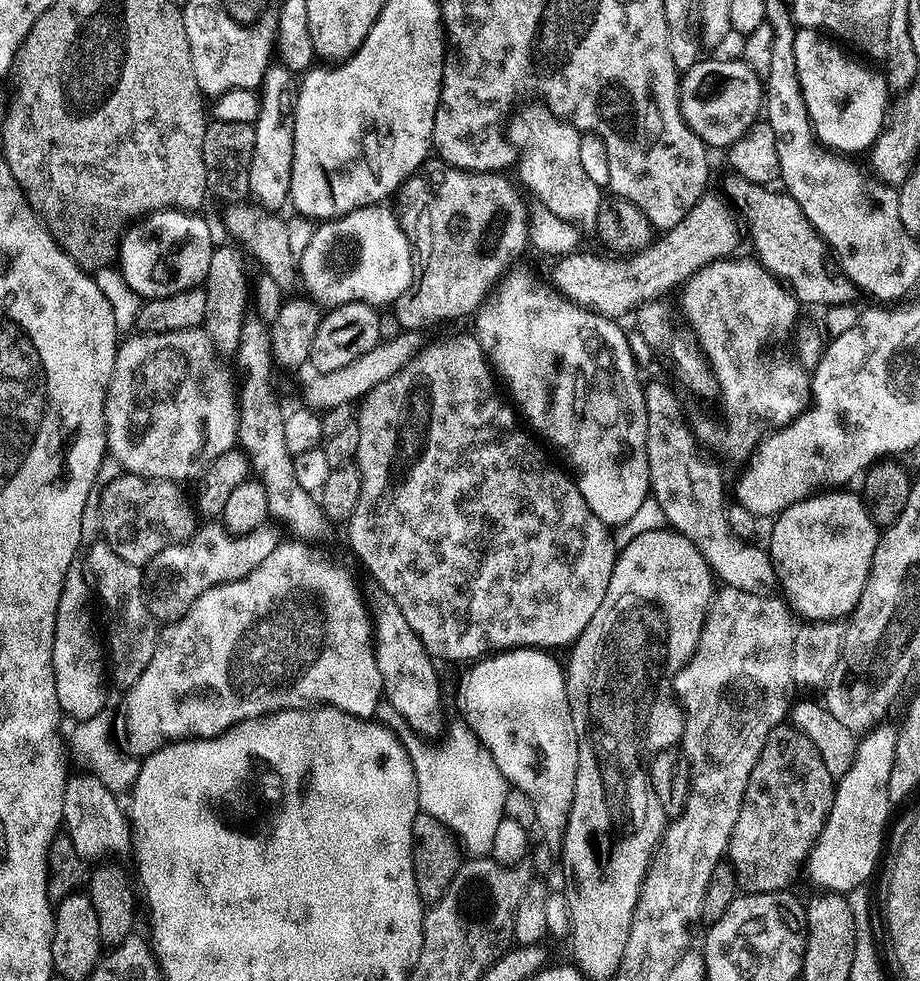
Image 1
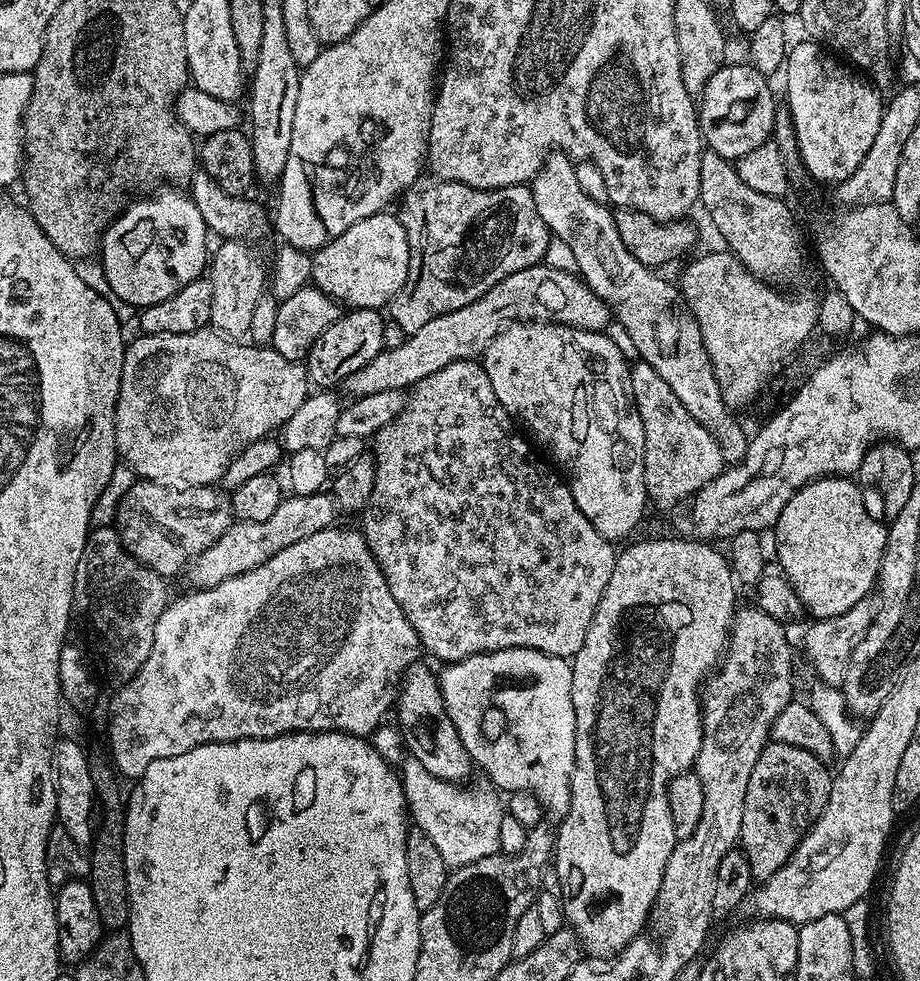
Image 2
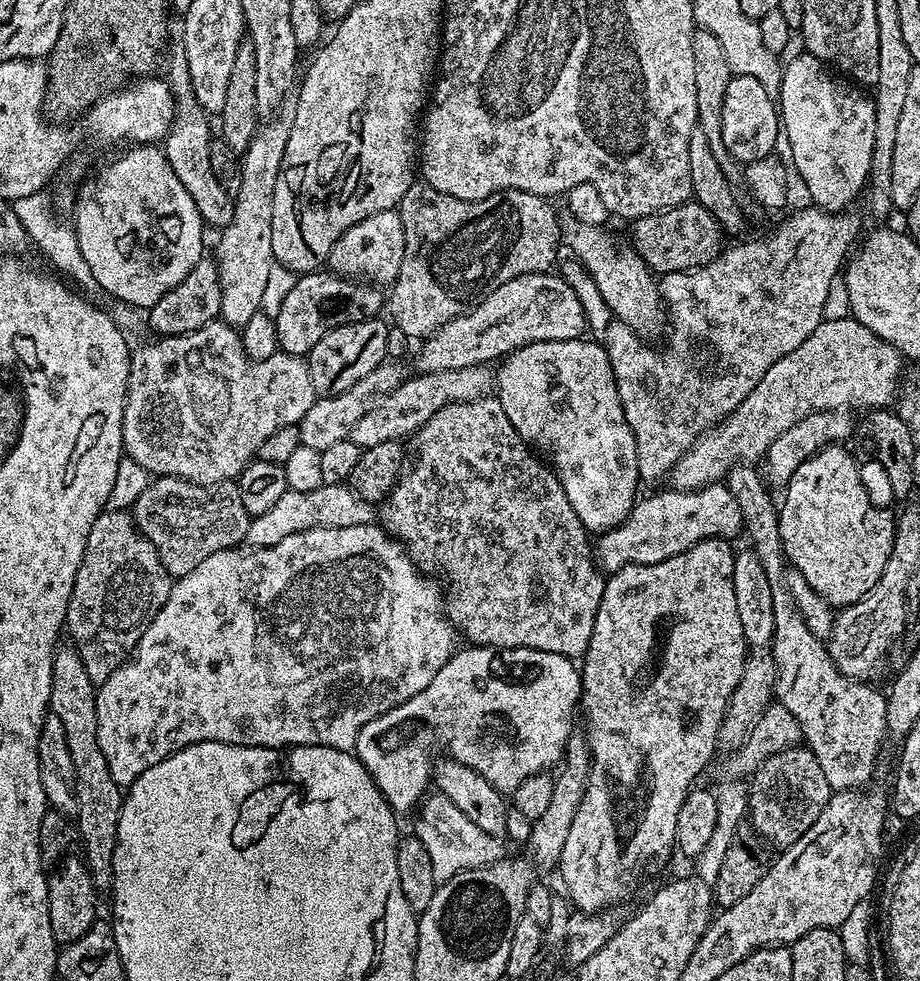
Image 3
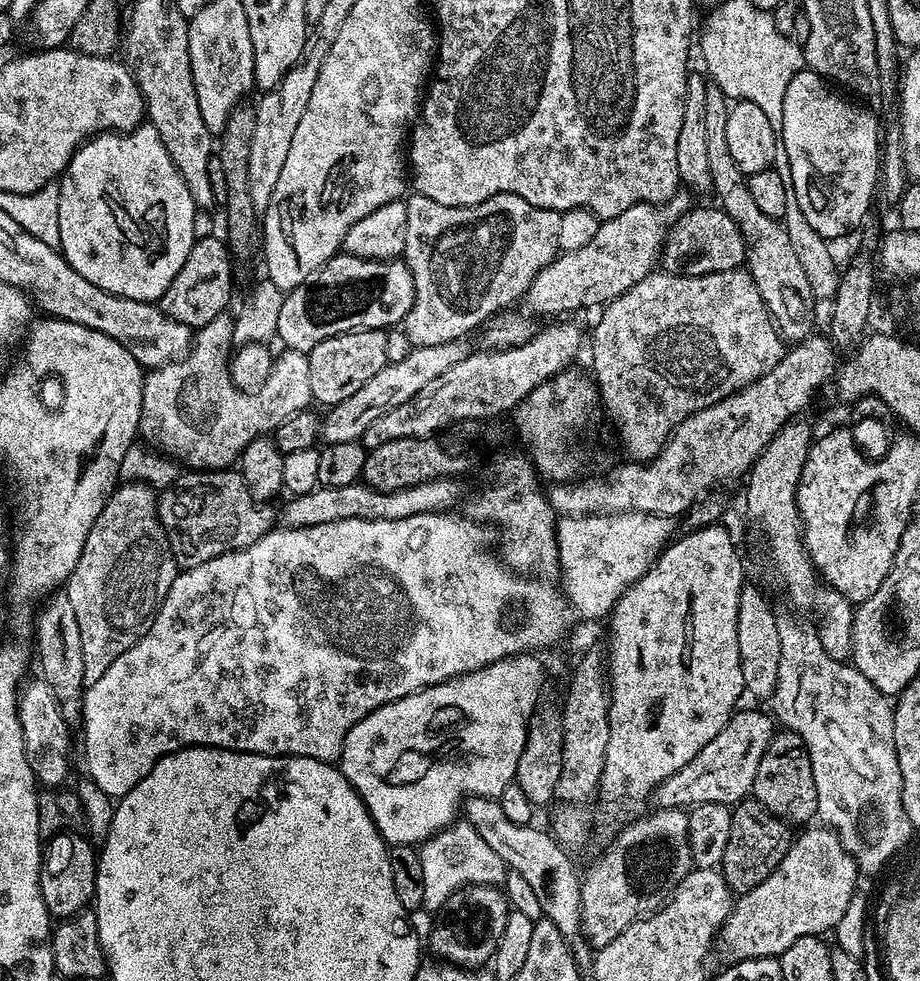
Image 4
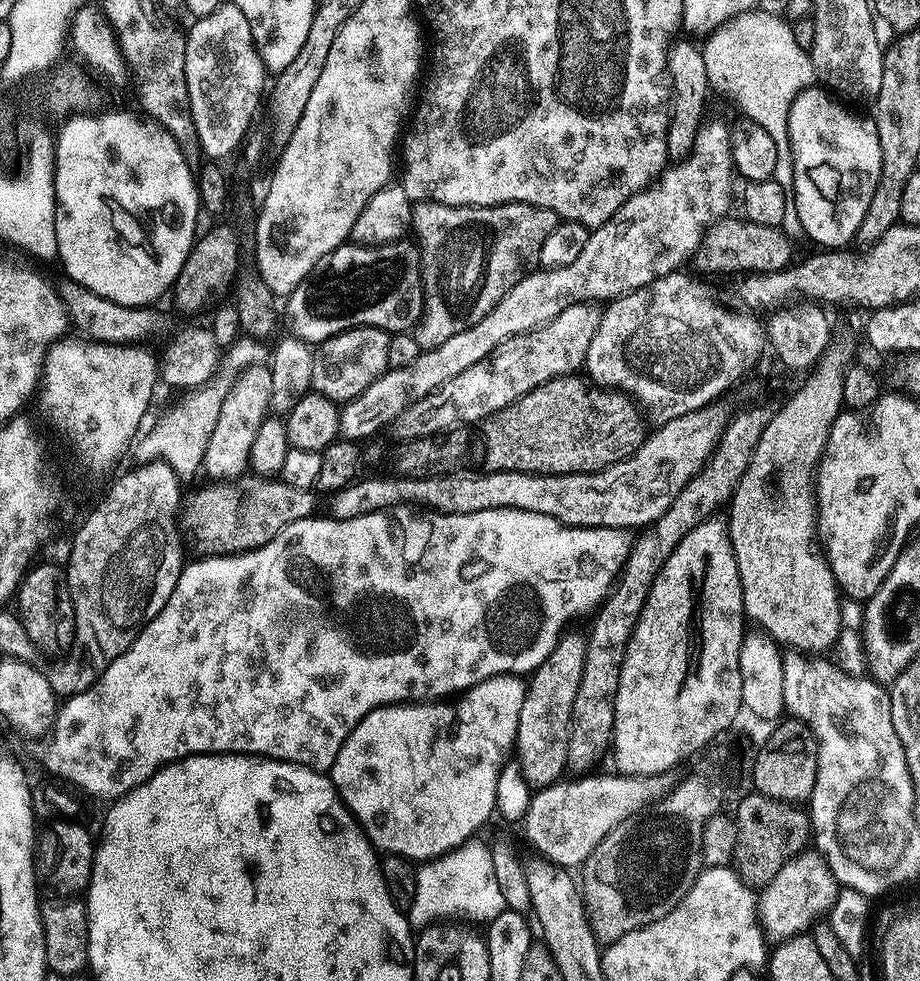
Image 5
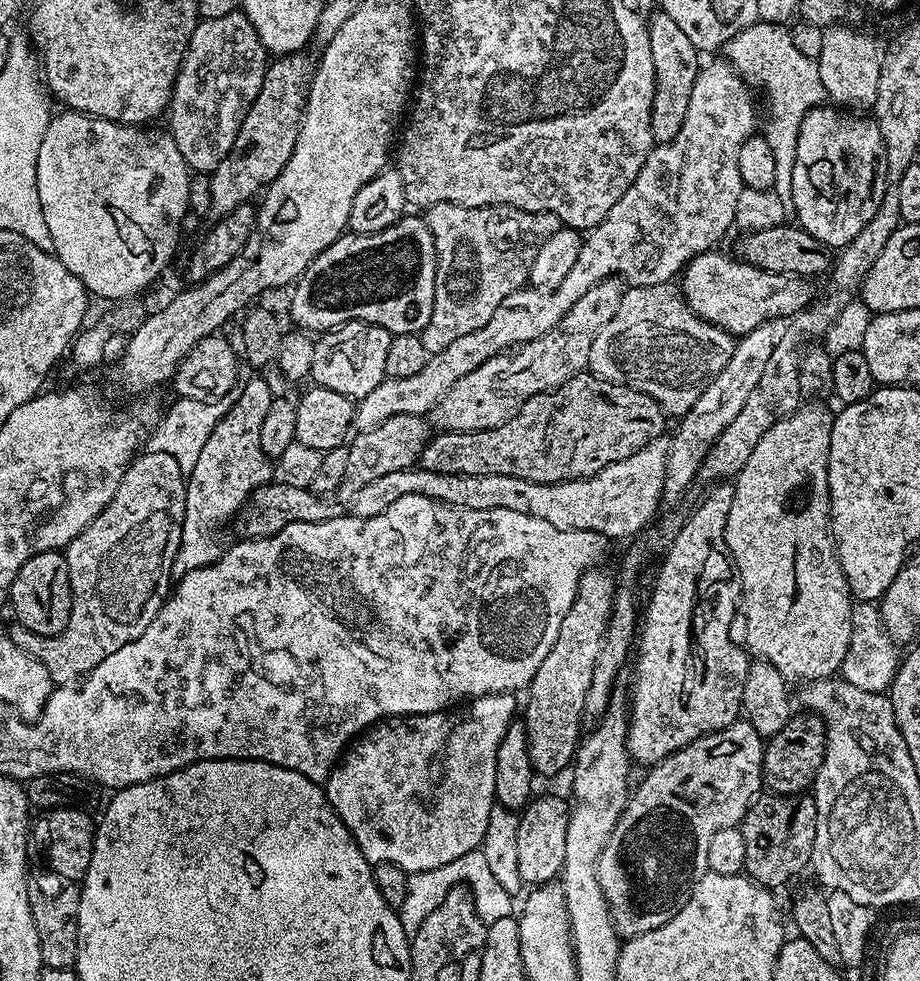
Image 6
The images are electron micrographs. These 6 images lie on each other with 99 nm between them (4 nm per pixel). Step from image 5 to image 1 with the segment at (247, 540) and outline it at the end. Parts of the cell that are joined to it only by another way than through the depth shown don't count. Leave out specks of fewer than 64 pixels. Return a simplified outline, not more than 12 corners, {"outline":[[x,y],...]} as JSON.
{"outline":[[121,474],[99,493],[103,543],[143,566],[189,540],[181,485]]}

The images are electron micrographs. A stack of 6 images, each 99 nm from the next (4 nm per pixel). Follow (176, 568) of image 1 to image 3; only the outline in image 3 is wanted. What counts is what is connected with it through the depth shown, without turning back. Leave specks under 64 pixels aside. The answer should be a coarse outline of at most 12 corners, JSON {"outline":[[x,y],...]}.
{"outline":[[347,483],[289,488],[251,517],[247,543],[278,546],[315,528],[366,526],[374,505]]}

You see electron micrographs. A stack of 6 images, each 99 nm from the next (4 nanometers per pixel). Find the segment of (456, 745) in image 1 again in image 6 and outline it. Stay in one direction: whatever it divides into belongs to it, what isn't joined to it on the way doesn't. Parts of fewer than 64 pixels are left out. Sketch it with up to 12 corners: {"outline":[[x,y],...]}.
{"outline":[[477,850],[409,875],[398,910],[416,932],[456,884],[472,891],[485,926],[513,915],[513,893],[494,882]]}

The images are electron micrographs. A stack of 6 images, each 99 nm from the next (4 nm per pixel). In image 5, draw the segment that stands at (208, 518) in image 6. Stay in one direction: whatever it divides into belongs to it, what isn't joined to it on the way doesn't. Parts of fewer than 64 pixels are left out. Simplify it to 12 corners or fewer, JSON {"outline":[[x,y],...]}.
{"outline":[[272,369],[240,370],[206,445],[203,475],[249,471],[270,412]]}

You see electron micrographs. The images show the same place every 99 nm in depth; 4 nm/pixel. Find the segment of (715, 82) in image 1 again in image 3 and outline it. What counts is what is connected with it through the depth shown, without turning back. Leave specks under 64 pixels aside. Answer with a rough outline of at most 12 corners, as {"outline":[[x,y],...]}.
{"outline":[[733,76],[722,98],[722,142],[741,162],[777,151],[773,93]]}

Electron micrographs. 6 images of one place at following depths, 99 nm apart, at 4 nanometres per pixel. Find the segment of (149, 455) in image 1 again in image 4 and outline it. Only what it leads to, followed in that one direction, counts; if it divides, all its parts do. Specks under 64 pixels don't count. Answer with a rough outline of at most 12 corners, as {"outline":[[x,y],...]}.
{"outline":[[233,317],[144,377],[138,436],[195,470],[235,465],[313,403],[302,352],[261,388],[228,372]]}

